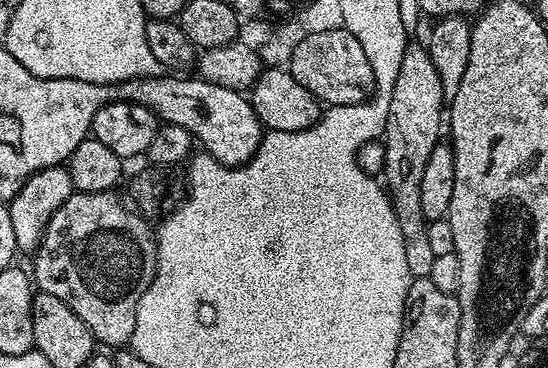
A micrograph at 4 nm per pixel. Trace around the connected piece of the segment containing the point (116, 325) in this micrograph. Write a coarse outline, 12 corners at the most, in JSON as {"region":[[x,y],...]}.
{"region":[[109,191],[68,197],[32,279],[101,346],[134,335],[156,277],[151,220]]}

